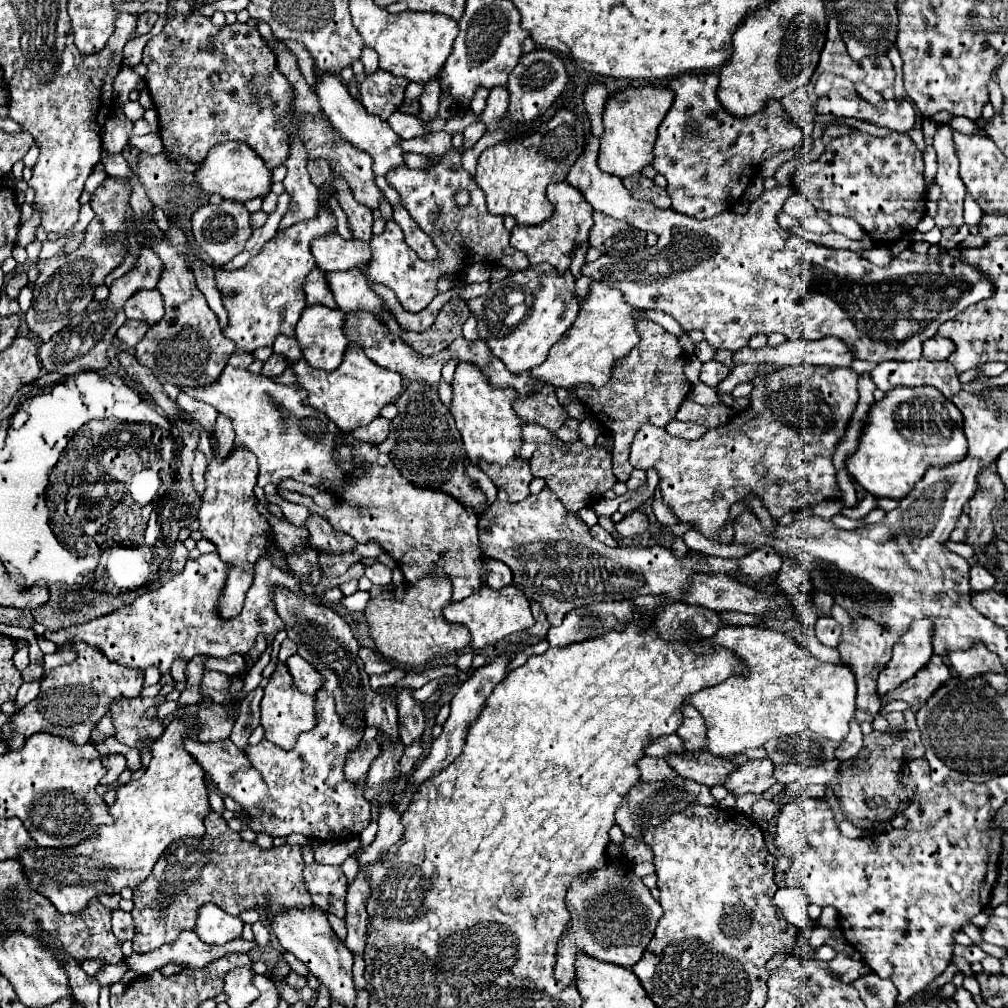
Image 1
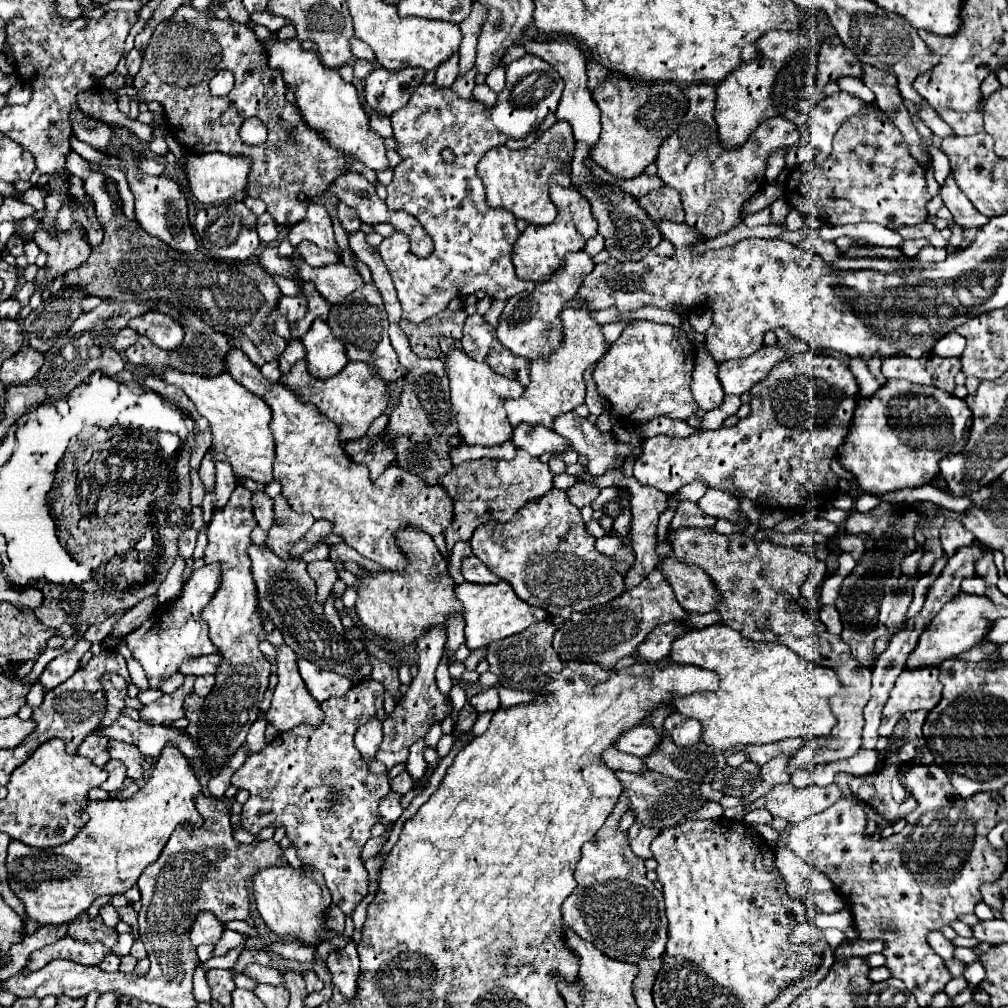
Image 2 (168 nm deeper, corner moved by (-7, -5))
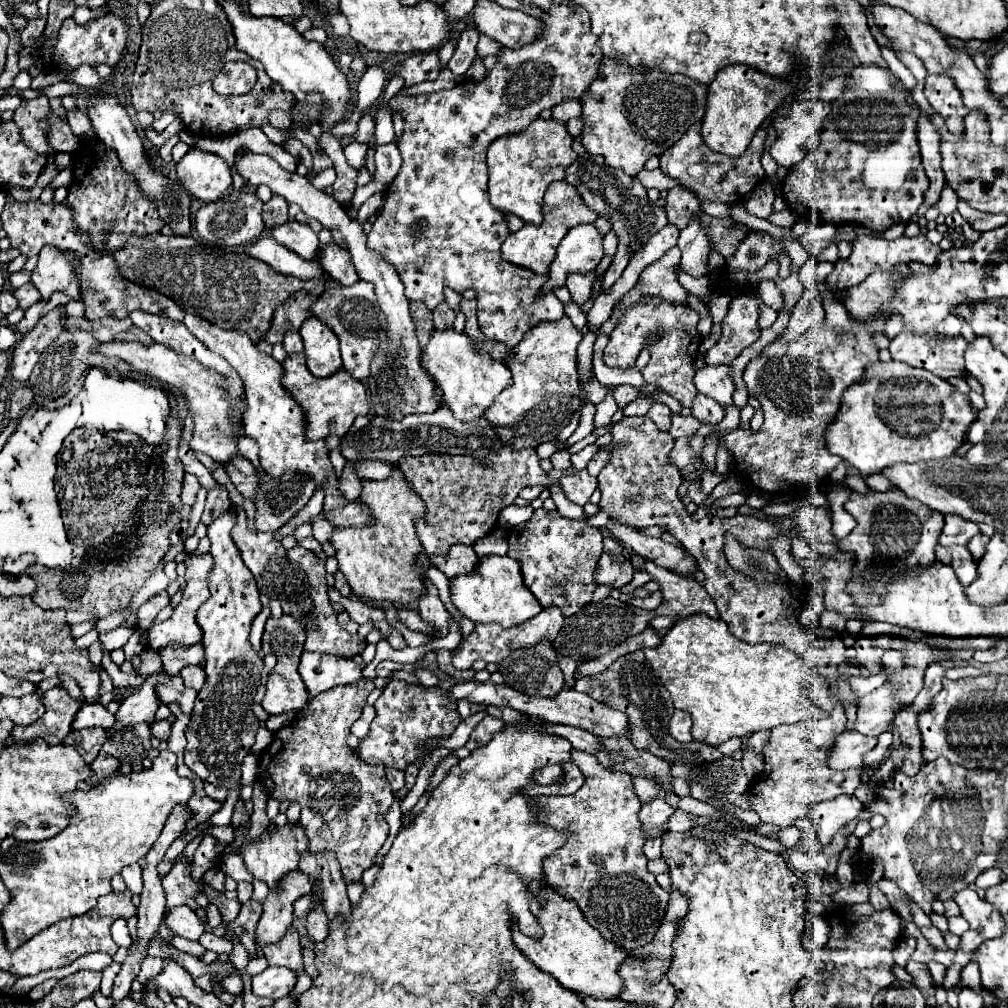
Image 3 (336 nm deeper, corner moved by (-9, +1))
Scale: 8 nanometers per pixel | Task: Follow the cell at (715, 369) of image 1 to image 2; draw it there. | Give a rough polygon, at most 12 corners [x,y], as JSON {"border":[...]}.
{"border":[[698,352],[692,394],[702,410],[722,404],[718,364]]}

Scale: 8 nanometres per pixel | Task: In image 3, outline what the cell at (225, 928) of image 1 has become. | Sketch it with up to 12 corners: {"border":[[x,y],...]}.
{"border":[[190,906],[170,908],[164,924],[188,940],[198,940],[204,926]]}

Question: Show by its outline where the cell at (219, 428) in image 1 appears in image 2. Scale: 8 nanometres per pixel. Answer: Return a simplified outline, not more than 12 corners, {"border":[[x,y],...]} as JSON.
{"border":[[216,462],[214,508],[228,502],[238,476],[228,462]]}

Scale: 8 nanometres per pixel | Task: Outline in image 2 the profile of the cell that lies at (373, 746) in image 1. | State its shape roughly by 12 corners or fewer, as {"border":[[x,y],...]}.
{"border":[[372,720],[356,730],[354,744],[374,760],[382,744],[382,724]]}

